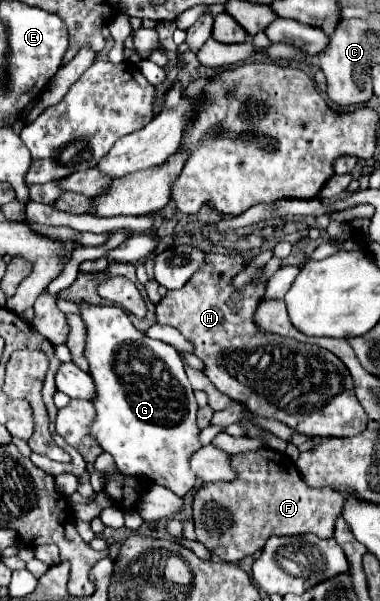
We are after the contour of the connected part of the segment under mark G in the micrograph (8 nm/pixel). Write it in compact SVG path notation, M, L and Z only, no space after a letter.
M79 302L79 308L81 318L87 324L85 356L89 358L91 378L97 388L97 398L93 402L97 418L91 426L93 438L105 452L113 456L117 470L121 474L147 478L153 484L169 488L177 496L185 496L189 490L193 490L197 480L197 476L189 466L189 458L193 456L193 452L201 448L199 442L201 430L197 426L199 406L195 402L193 388L187 380L179 352L161 340L153 340L141 334L131 324L125 310L119 306L89 306L85 302Z

